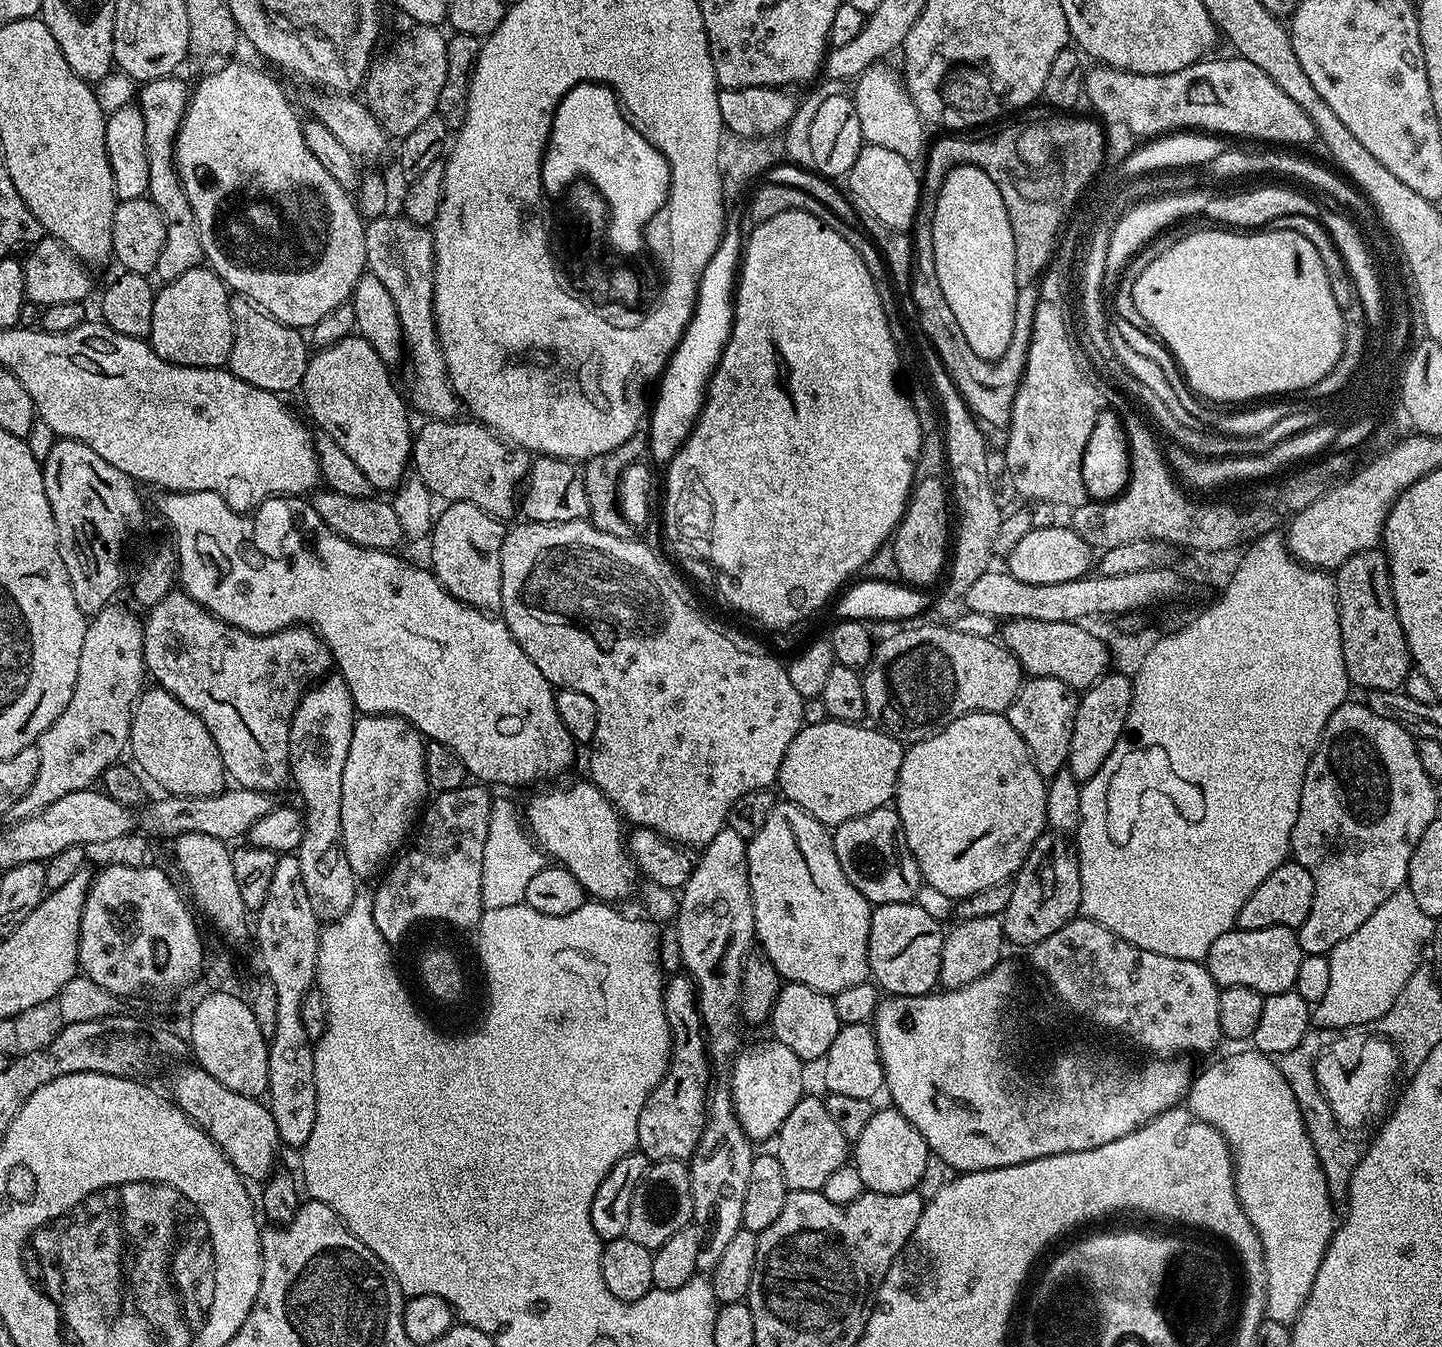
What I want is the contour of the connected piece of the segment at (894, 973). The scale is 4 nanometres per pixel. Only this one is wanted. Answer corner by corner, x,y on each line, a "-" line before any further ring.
920,902
875,905
868,939
871,979
892,996
925,996
940,984
945,935
945,925
940,925

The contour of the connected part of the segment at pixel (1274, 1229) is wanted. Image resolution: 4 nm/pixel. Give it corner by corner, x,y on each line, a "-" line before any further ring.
1255,1050
1247,1051
1236,1052
1233,1056
1224,1056
1221,1060
1214,1061
1201,1076
1199,1073
1193,1079
1192,1086
1188,1090
1186,1107
1193,1116
1197,1116
1202,1122
1206,1122
1220,1131
1224,1135
1225,1142
1232,1149
1232,1159
1236,1174
1236,1196
1240,1199
1246,1218
1250,1218
1250,1222
1262,1242
1262,1250
1264,1251
1264,1269
1268,1275
1268,1307
1266,1316
1268,1320
1291,1326
1295,1324
1296,1317
1303,1310
1304,1303
1308,1301
1308,1295
1314,1286
1314,1278
1318,1274
1318,1266
1322,1266
1322,1258
1326,1254
1329,1242
1332,1240
1332,1233
1338,1227
1338,1212
1336,1216
1335,1210
1332,1209
1334,1201
1326,1186
1326,1174
1322,1170
1318,1154
1314,1152
1314,1142
1310,1142
1310,1134
1302,1122
1302,1110
1298,1110
1298,1098
1294,1098
1294,1090
1290,1090
1290,1082
1284,1080
1279,1063
1273,1057
1265,1056
1264,1053

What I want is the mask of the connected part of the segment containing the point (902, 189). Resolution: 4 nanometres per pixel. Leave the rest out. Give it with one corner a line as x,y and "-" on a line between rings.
865,144
847,174
847,195
860,212
873,213
886,222
886,226
908,232
916,217
922,191
921,177
917,169
915,172
912,168
915,168
913,161
902,158
902,154
894,154
894,150
885,150
882,146

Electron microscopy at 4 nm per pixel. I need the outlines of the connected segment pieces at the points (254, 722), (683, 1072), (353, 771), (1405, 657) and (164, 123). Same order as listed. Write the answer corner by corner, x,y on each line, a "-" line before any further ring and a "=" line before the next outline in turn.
173,590
166,594
164,598
153,608
147,609
146,619
143,621
144,626
144,666
149,677
152,676
159,687
164,688
178,702
182,702
182,706
186,706
186,710
190,710
194,714
198,714
198,718
202,718
202,722
206,722
206,726
210,730
210,738
214,738
214,746
218,746
218,754
222,754
222,762
224,763
225,773
229,777
232,776
237,785
242,788
253,788
259,792
267,792
276,794
276,791
289,783
289,748
288,739
290,738
292,716
295,714
296,707
299,706
300,700
304,693
313,687
314,682
319,681
333,667
332,651
325,644
324,639
320,637
320,633
311,626
293,626
284,628
281,632
271,632
268,636
255,636
241,628
235,628
233,624
228,624
224,620
212,615
201,606
198,602
194,602
194,598
190,598
182,590
=
668,982
664,986
664,1013
672,1018
668,1021
672,1031
672,1056
662,1082
648,1095
642,1114
638,1114
638,1148
652,1162
687,1161
702,1138
704,1120
708,1117
710,1057
700,1021
688,1013
687,1004
693,992
693,985
688,982
=
364,714
355,721
353,726
353,737
350,740
350,746
346,756
346,764
344,764
342,776
341,834
343,846
345,848
346,860
348,860
350,868
352,868
355,876
358,878
372,875
401,846
406,836
408,835
409,837
411,835
411,832
413,831
413,828
423,811
428,796
425,766
425,745
425,737
421,736
419,730
417,730
417,728
415,728
409,720
404,720
401,716
389,716
387,714
383,716
370,716
=
1379,547
1360,552
1352,560
1347,560
1335,569
1336,605
1342,634
1342,654
1348,671
1348,679
1363,690
1386,690
1394,692
1404,687
1404,680
1413,667
1412,654
1408,650
1408,639
1404,636
1402,622
1398,622
1396,603
1392,593
1392,575
1388,558
=
176,74
163,76
141,83
138,88
138,107
142,114
142,122
146,124
146,162
150,162
147,199
152,200
154,206
158,206
166,222
166,242
162,246
162,254
158,254
158,262
154,269
155,279
160,279
160,282
182,278
186,270
201,267
204,260
194,210
190,206
190,198
186,198
186,190
175,165
176,135
180,133
180,123
184,120
190,99
190,84
188,88
187,82
179,80
178,77

